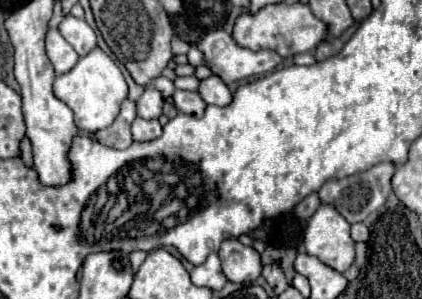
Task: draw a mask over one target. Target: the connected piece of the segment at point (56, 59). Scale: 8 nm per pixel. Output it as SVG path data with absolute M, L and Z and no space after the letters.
M50 28L46 34L46 54L48 54L56 74L68 72L78 62L76 50L62 38L58 28Z

